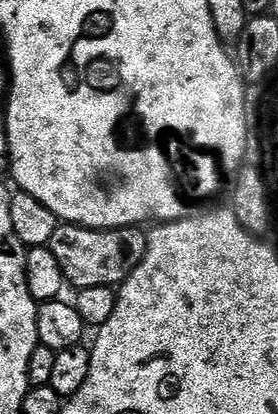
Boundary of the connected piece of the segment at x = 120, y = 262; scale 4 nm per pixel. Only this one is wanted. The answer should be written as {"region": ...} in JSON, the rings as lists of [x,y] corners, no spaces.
{"region":[[[58,223],[55,234],[50,238],[47,247],[59,258],[66,281],[74,284],[74,289],[112,288],[124,284],[125,280],[143,262],[147,254],[148,235],[140,227],[121,230],[107,228],[81,228],[78,224]]]}

